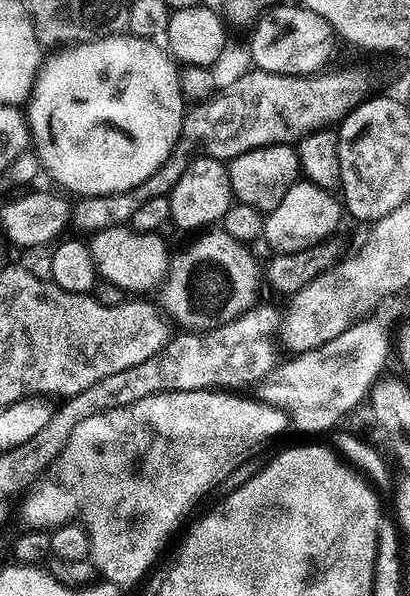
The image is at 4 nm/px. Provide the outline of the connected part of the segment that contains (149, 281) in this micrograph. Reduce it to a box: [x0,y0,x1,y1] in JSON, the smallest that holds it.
[88,225,170,297]

